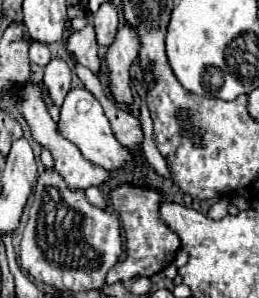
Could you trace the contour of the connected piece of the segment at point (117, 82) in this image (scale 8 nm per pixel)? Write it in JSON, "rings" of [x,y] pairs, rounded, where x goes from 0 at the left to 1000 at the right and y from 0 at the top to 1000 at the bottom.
{"rings":[[[467,91],[429,144],[405,211],[421,232],[421,299],[452,346],[514,352],[514,312],[498,292],[498,225],[537,185],[529,111],[506,91]]]}

